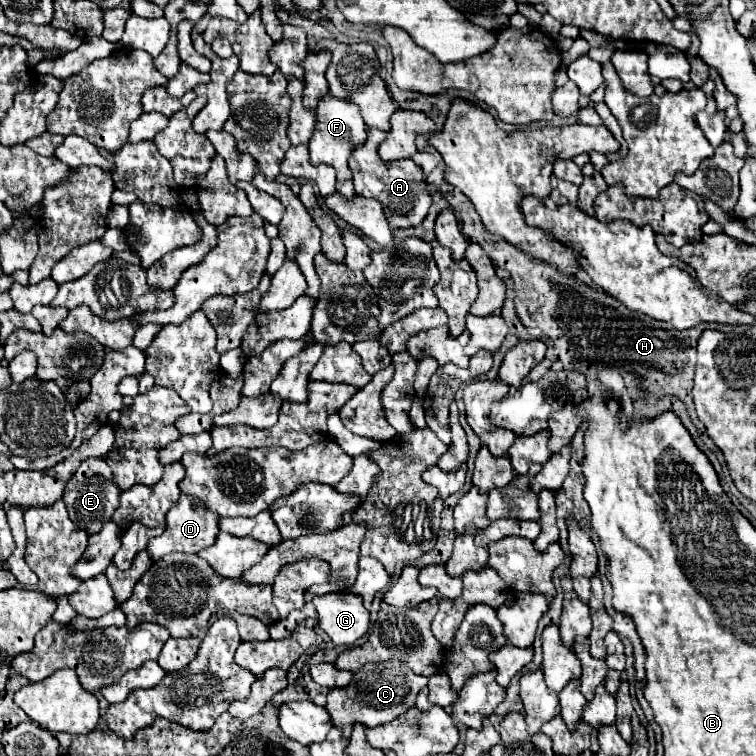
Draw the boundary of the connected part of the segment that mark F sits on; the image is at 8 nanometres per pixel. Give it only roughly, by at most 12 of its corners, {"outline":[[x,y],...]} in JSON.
{"outline":[[322,96],[310,138],[312,164],[336,168],[336,192],[352,198],[348,156],[366,142],[356,104]]}

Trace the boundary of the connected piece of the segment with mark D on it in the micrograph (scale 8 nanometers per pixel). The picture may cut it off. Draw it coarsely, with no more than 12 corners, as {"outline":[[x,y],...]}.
{"outline":[[180,496],[166,530],[152,538],[154,560],[214,544],[218,516]]}

